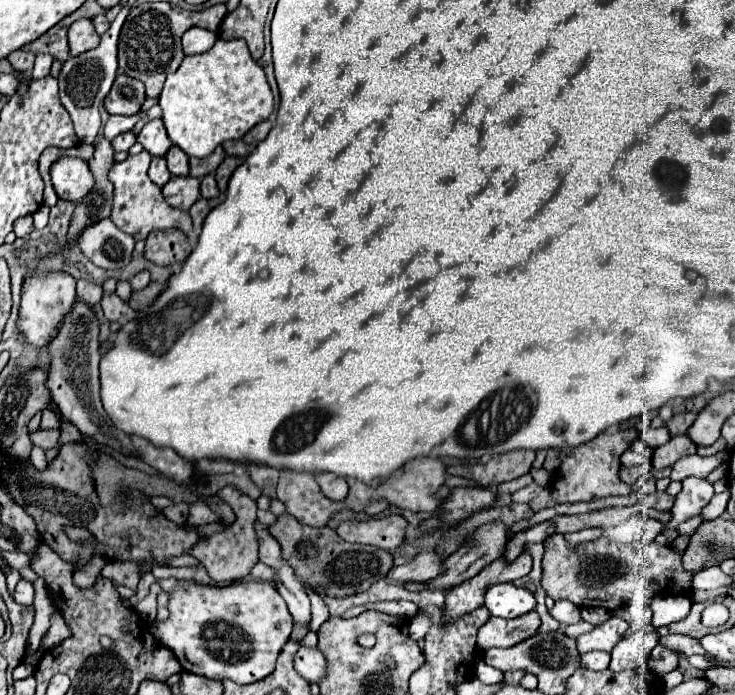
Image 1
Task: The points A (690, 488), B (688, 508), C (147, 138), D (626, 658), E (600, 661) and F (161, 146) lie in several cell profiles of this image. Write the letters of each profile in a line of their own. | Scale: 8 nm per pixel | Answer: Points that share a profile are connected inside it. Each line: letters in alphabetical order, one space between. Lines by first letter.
A B
C F
D
E

